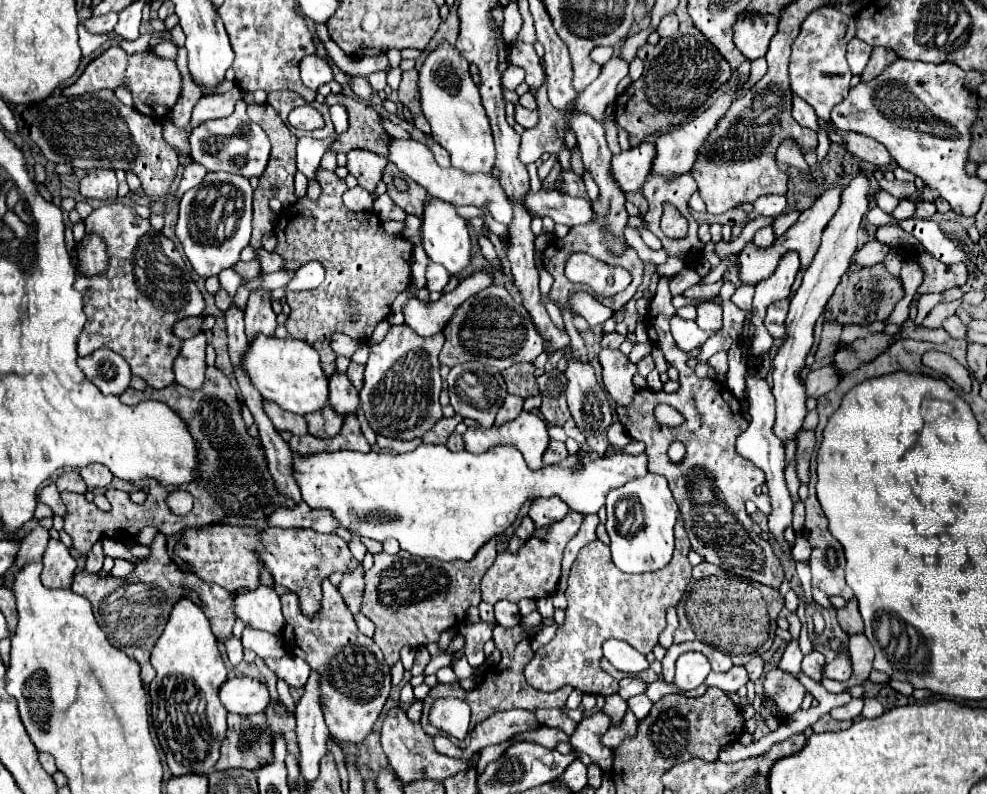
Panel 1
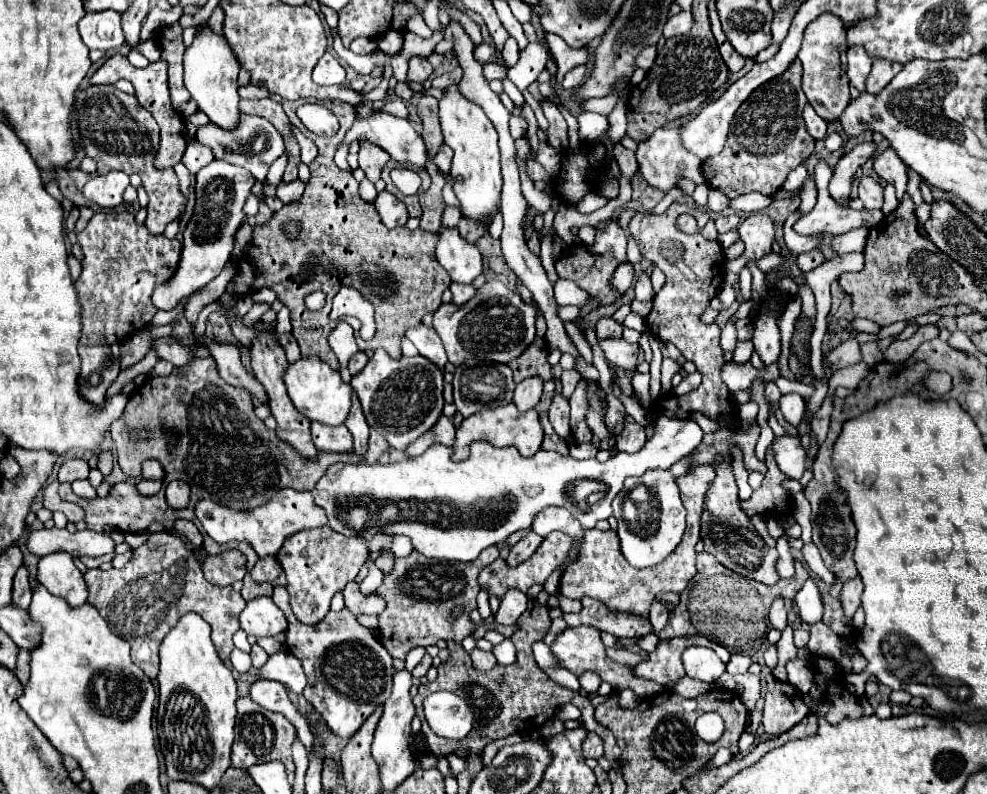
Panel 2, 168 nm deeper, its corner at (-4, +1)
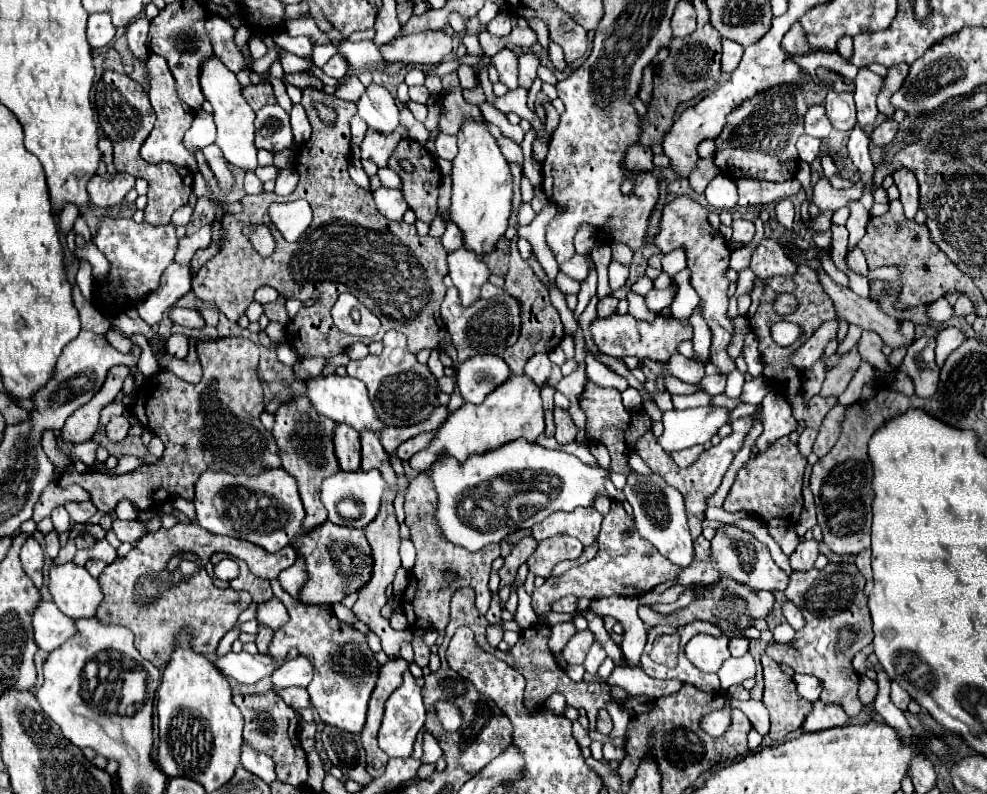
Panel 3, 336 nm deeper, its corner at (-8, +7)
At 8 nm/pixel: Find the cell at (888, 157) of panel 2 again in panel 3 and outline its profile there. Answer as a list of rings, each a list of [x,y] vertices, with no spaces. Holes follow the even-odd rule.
[[[900,170],[898,174],[894,174],[894,184],[900,190],[900,202],[904,206],[904,216],[908,220],[914,220],[916,212],[918,212],[918,182],[916,176],[910,170]]]

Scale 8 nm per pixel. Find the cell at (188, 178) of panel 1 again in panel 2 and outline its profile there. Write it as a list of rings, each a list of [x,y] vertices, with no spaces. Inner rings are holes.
[[[192,140],[188,146],[186,146],[186,152],[182,156],[182,162],[184,166],[190,170],[190,174],[196,174],[200,168],[204,168],[206,164],[210,164],[214,160],[212,156],[212,150],[210,148],[204,148],[202,144],[198,144],[196,140]]]

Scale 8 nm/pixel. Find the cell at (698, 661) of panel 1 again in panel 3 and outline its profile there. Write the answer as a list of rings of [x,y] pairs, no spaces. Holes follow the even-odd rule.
[[[696,634],[686,644],[686,658],[700,668],[702,672],[718,672],[722,662],[730,658],[728,650],[728,636],[710,636],[710,634]]]

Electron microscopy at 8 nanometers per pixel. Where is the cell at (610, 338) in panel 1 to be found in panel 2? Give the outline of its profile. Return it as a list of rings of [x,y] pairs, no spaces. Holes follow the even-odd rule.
[[[600,318],[596,322],[596,336],[598,340],[606,340],[606,338],[622,338],[622,324],[614,322],[612,318]]]

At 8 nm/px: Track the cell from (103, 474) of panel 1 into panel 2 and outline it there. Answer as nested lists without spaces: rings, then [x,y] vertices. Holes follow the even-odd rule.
[[[100,452],[96,470],[100,470],[102,476],[108,476],[108,474],[112,472],[112,454],[110,454],[110,452]]]

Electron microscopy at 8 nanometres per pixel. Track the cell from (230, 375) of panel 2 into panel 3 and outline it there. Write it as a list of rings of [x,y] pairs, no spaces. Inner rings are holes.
[[[170,308],[170,320],[178,326],[184,326],[184,328],[204,328],[204,318],[196,312],[196,310],[190,310],[190,308]]]

